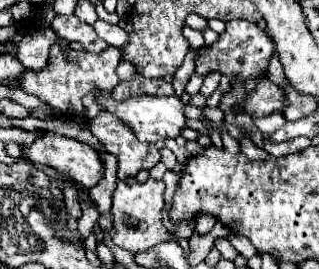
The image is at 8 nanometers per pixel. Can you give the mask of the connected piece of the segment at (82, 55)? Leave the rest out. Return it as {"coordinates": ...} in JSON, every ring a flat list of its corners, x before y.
{"coordinates":[[54,43,50,47,50,63,46,65,46,69,42,69,38,73,26,69,26,73,20,79,20,89,36,95,40,101,48,103,50,107,54,107,60,113,76,117,82,113,82,97,84,95,88,95,94,89,112,91,118,85,118,81,120,81,116,77,118,63,120,63,120,49,116,49,116,47,110,47,108,51,102,51,100,55,90,55,84,49,82,51,70,49,68,55,62,55,60,45]]}

